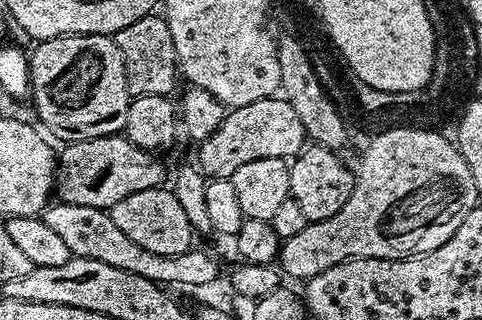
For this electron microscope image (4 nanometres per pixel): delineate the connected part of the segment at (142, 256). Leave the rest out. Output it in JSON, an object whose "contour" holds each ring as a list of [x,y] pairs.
{"contour":[[[54,201],[47,206],[40,217],[44,225],[48,225],[48,229],[58,234],[64,245],[68,245],[71,256],[104,261],[104,265],[124,269],[124,273],[136,273],[136,277],[144,277],[159,285],[180,283],[190,287],[202,287],[214,282],[220,273],[217,261],[197,247],[178,255],[151,253],[149,249],[140,249],[140,245],[130,240],[116,226],[116,221],[112,221],[109,210]]]}

